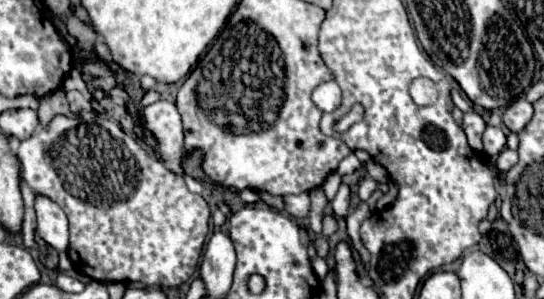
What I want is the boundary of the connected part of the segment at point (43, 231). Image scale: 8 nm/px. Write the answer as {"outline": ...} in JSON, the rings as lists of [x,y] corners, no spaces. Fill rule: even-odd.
{"outline":[[[36,194],[34,210],[38,218],[38,236],[46,240],[54,250],[64,252],[68,248],[68,218],[64,210],[42,194]]]}

